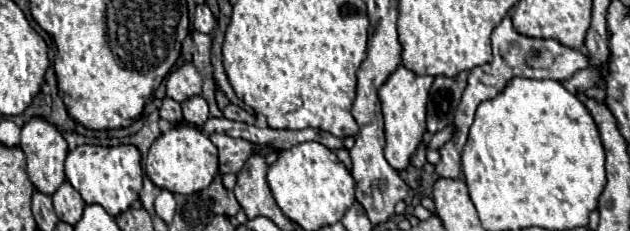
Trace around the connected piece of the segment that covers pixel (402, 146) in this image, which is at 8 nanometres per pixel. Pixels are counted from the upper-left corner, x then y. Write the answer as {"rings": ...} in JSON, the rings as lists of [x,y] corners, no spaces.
{"rings":[[[399,65],[397,71],[379,89],[379,99],[383,107],[383,119],[385,119],[385,135],[387,135],[385,159],[395,171],[405,171],[409,167],[413,153],[423,141],[423,135],[426,132],[427,97],[429,97],[431,83],[433,83],[431,77],[415,75],[413,71]]]}

